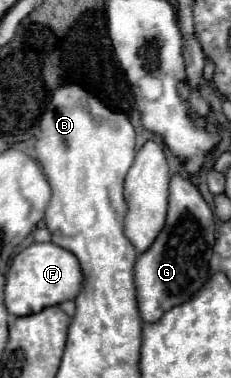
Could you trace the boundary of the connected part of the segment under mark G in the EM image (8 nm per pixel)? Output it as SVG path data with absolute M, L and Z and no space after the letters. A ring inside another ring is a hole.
M175 174L169 184L167 222L153 246L135 262L133 278L137 290L137 308L143 322L157 322L165 310L181 306L181 302L189 302L189 298L201 290L205 278L209 278L213 244L215 220L211 208L189 180L185 180L181 174Z

